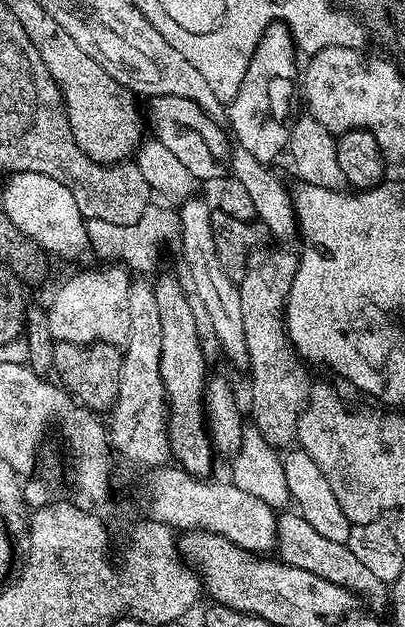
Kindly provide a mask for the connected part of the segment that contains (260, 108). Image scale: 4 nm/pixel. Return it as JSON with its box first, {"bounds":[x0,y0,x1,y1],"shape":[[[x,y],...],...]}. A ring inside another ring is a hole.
{"bounds":[226,27,298,161],"shape":[[[272,27],[268,30],[268,39],[258,41],[254,57],[246,71],[246,77],[238,89],[238,93],[232,98],[226,107],[227,122],[232,122],[232,127],[240,131],[239,146],[245,147],[254,157],[268,161],[272,155],[272,123],[289,122],[288,114],[292,111],[292,98],[298,95],[298,69],[296,73],[296,57],[298,50],[294,42],[286,39],[285,27]]]}

